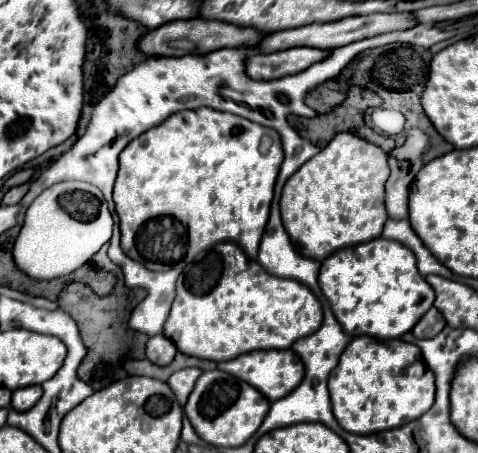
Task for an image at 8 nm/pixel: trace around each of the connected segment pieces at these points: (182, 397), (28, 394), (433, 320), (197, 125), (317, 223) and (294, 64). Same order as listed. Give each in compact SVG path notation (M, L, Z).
M184 368L184 370L178 370L176 374L172 374L168 378L168 386L172 386L172 392L176 394L180 406L186 404L194 384L196 384L196 378L202 374L202 370L198 368Z
M26 386L12 392L12 408L18 412L30 410L42 396L42 386Z
M432 306L432 308L418 320L418 324L414 326L412 334L414 334L416 338L434 338L444 326L446 326L444 316Z
M212 108L172 114L156 128L132 140L120 154L114 204L120 218L122 250L148 270L182 270L198 252L218 242L234 242L248 258L256 260L280 164L280 136L272 128Z
M342 132L336 134L334 140L320 150L314 158L310 158L296 174L288 178L282 190L280 198L280 214L284 228L296 246L296 250L312 260L324 260L332 252L356 246L362 242L370 242L382 234L382 226L388 220L386 208L384 208L384 184L390 176L388 168L388 154L382 152L382 148L358 138L356 134Z
M288 48L282 52L270 52L270 54L258 54L252 56L252 62L248 62L248 74L252 78L280 78L288 74L298 74L312 66L314 62L320 62L328 58L330 50L318 50L318 48Z

